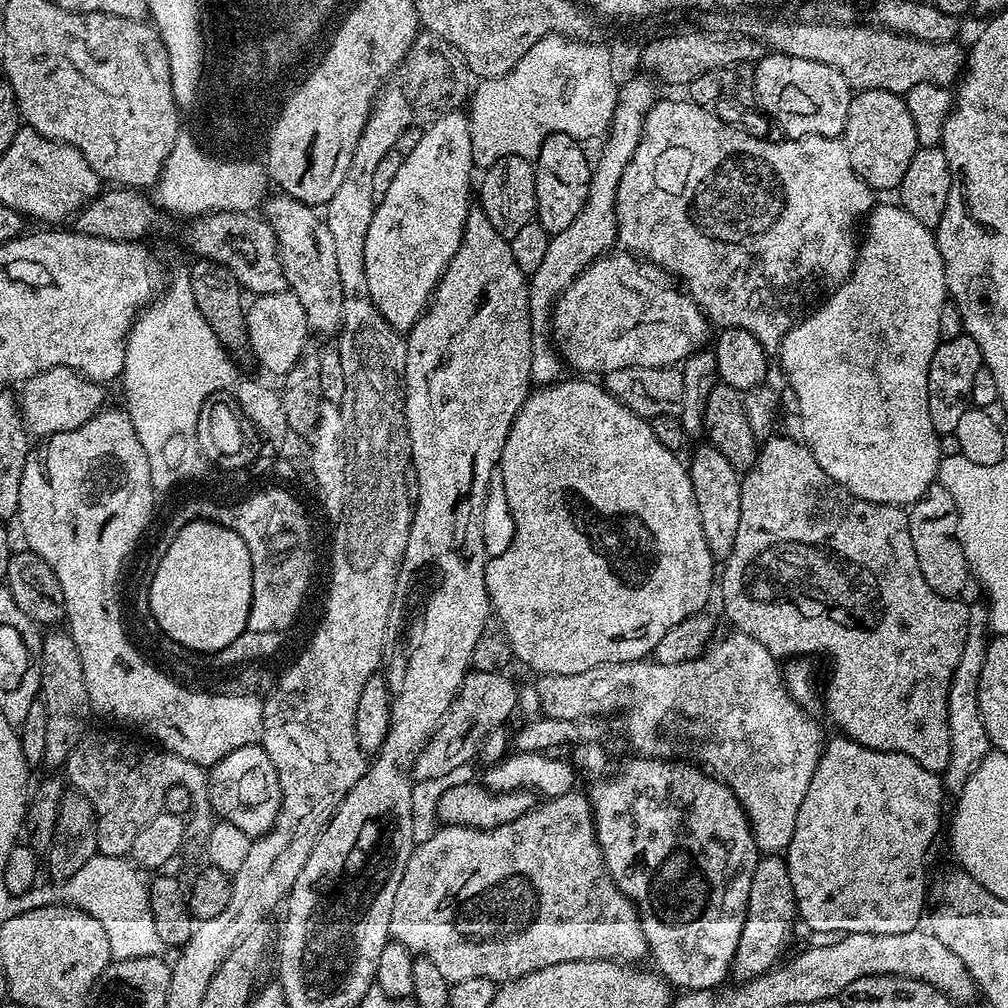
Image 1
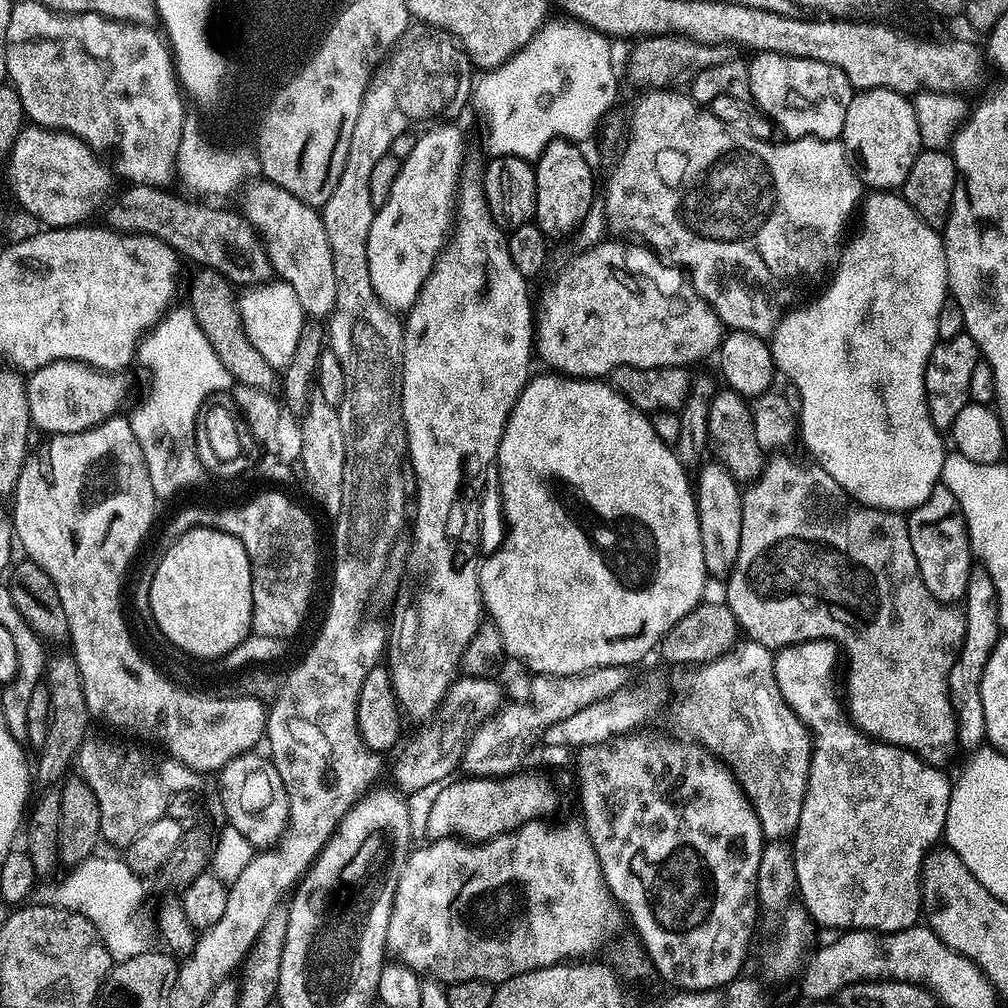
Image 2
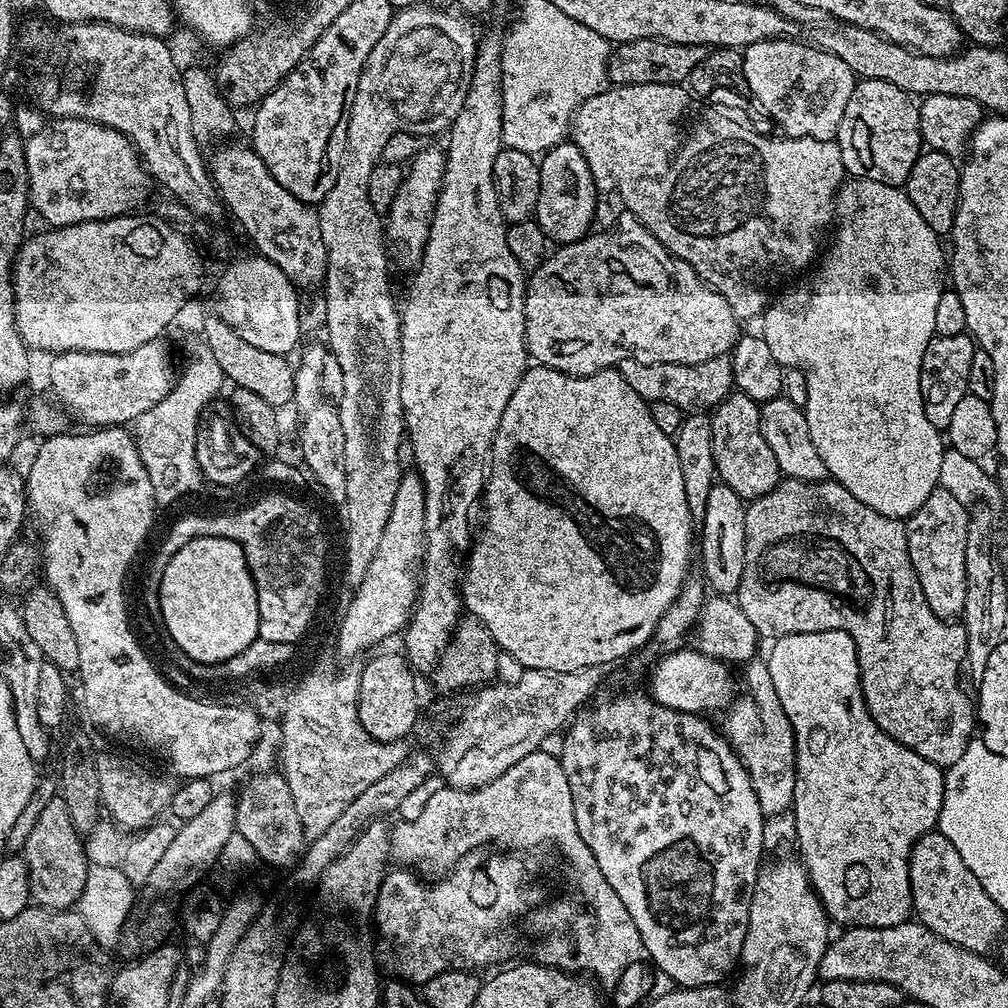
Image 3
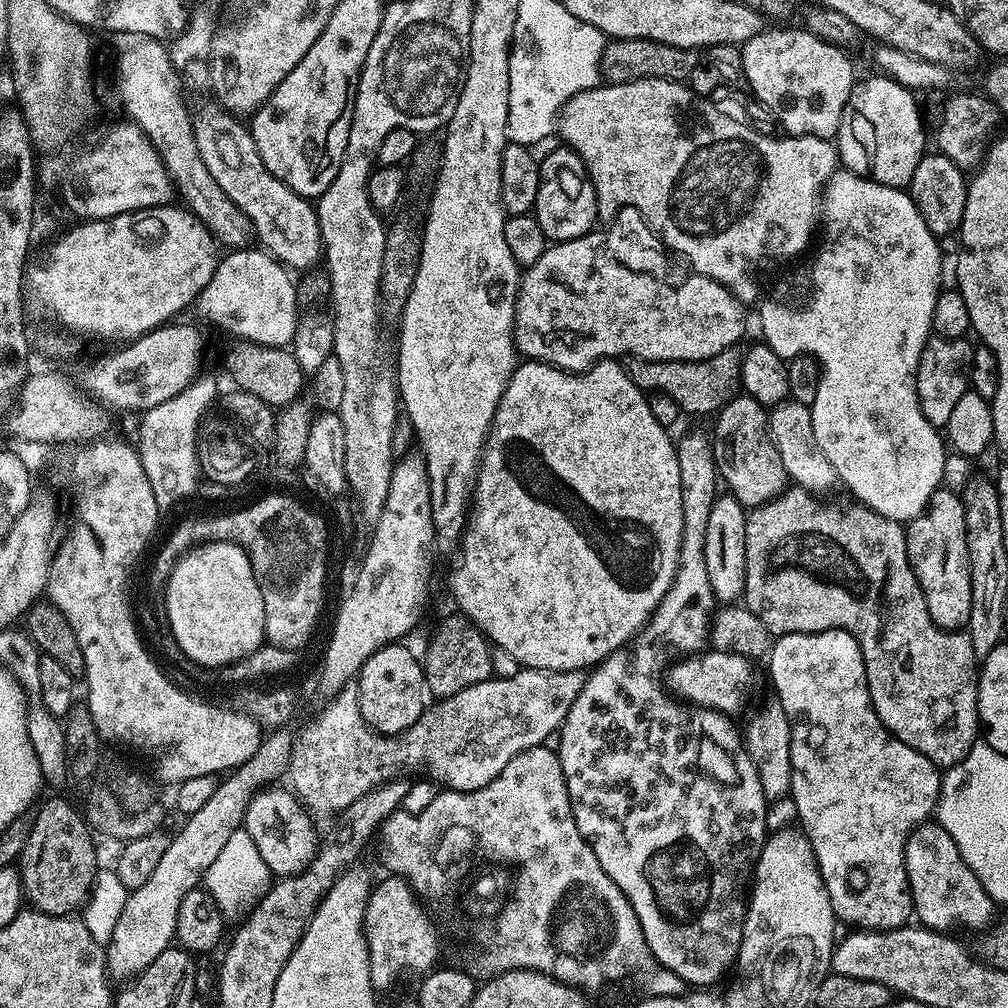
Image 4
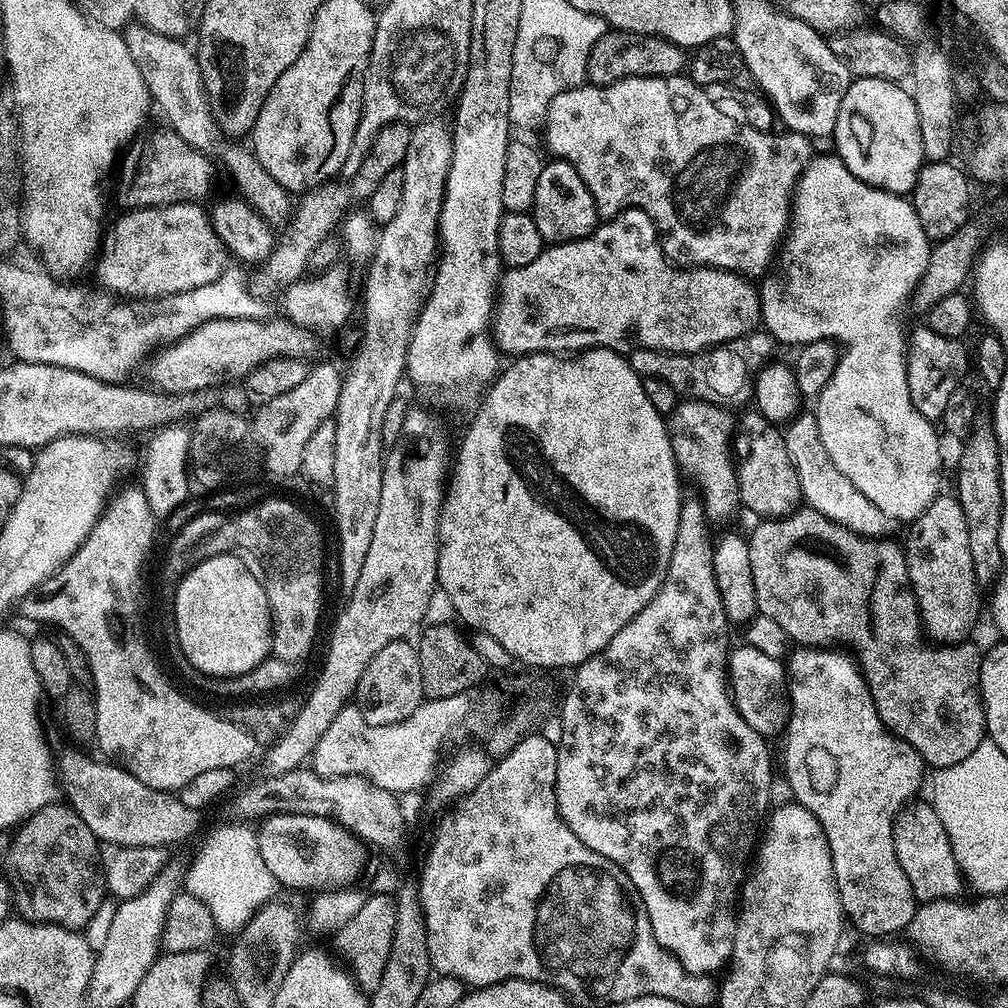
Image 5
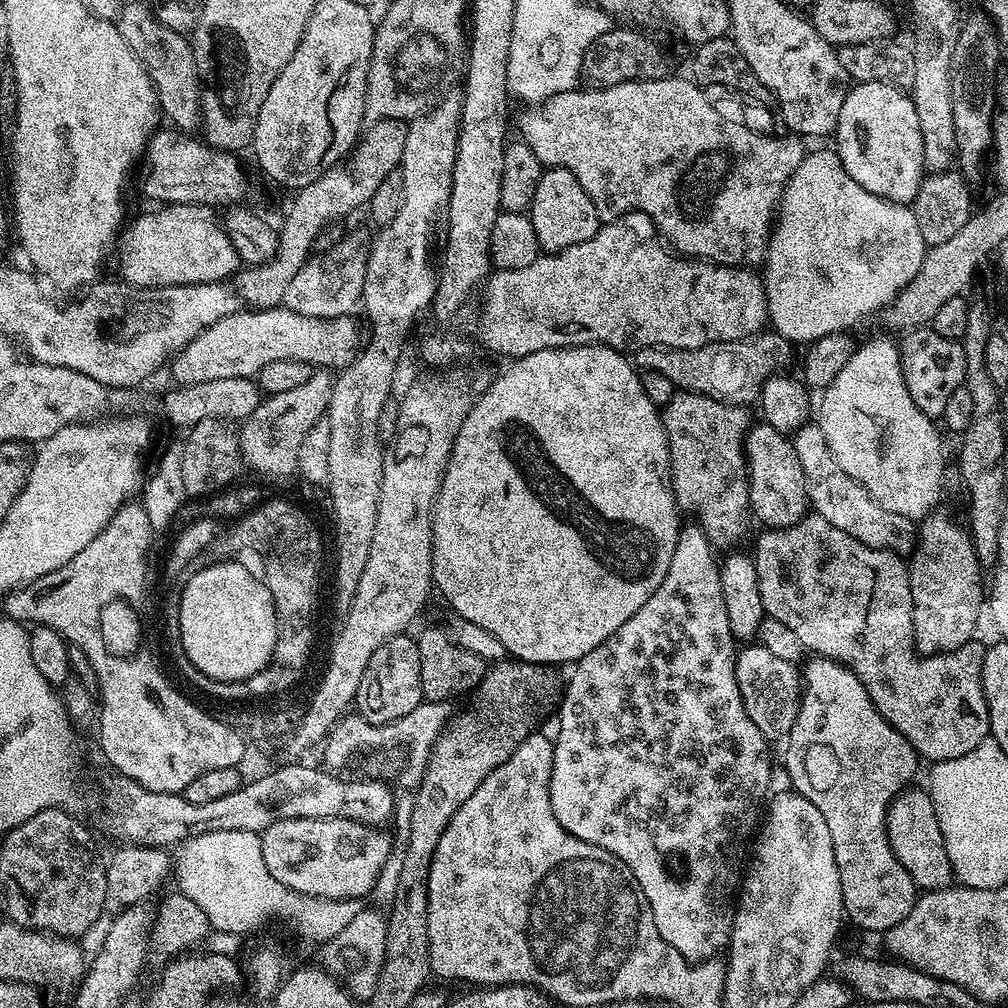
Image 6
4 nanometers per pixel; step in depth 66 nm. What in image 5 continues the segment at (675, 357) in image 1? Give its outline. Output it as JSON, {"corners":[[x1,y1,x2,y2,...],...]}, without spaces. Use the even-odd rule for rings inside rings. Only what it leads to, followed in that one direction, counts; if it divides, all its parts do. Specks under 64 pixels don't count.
{"corners":[[625,208,623,212,619,212,617,216,613,216,611,220,605,220,601,223,593,232,589,232,587,236,584,236,580,240,566,240,564,244,553,244,545,247,542,254,538,254,538,258,534,258,534,262,530,262,530,266,522,266,521,268,508,268,503,273,501,287,498,296,498,305,496,307,496,315,494,317,494,339,496,347,501,353,507,354,507,352,516,352,512,354,531,354,534,352,542,352,545,354,583,354,588,351,589,348,612,348,615,352,621,354,627,354,634,348,649,348,650,350,658,350,659,352,707,352,710,348,717,348,719,344,725,344,731,340,737,340,739,336,744,336,747,332,753,331,761,323,760,318,760,293,755,287,752,288,745,277,739,276,736,272,727,272,721,268,694,268,689,267,685,270,680,266,673,266,668,257,665,256,663,248,660,246,660,238,657,233,654,222,648,215,644,213,641,208]]}

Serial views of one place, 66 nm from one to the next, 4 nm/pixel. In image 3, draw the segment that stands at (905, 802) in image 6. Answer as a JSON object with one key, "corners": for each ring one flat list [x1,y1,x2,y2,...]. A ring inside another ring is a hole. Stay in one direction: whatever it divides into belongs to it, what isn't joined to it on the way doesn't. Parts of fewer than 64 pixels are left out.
{"corners":[[939,830,922,834,912,847,908,865,912,910,919,923,938,934,938,938,946,938,946,942,954,942,971,952,988,954,991,948,993,951,997,947,998,941,1005,935,1006,913,996,905,994,898,990,898,990,894,986,894,986,890,982,890,982,882,978,882,970,866,962,862,950,838,943,836]]}

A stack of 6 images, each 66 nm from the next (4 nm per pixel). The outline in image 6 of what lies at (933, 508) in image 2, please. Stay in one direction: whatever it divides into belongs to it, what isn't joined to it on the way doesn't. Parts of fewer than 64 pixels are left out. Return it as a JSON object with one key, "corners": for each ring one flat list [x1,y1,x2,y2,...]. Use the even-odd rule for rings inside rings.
{"corners":[[933,510,918,524,916,547,910,553,908,566,908,585,912,591,912,613,914,614,914,634,916,650,921,656,933,656,939,652,953,652,958,646,973,639,972,631,976,628,976,619,986,600,986,588,980,585,982,565,972,549,972,537,967,527,960,524,948,512]]}

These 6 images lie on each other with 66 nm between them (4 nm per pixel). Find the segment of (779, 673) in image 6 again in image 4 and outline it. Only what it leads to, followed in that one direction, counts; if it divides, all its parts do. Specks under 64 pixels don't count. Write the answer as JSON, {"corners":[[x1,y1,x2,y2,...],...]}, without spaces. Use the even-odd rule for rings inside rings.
{"corners":[[711,649,705,651,702,655,693,654,677,661,667,671,666,684,674,696,687,703,691,703,697,707,713,708,718,712,723,712,727,716,735,716,734,714,743,708,748,693,753,690,756,684,753,664,755,663,749,657,736,655,733,652]]}

